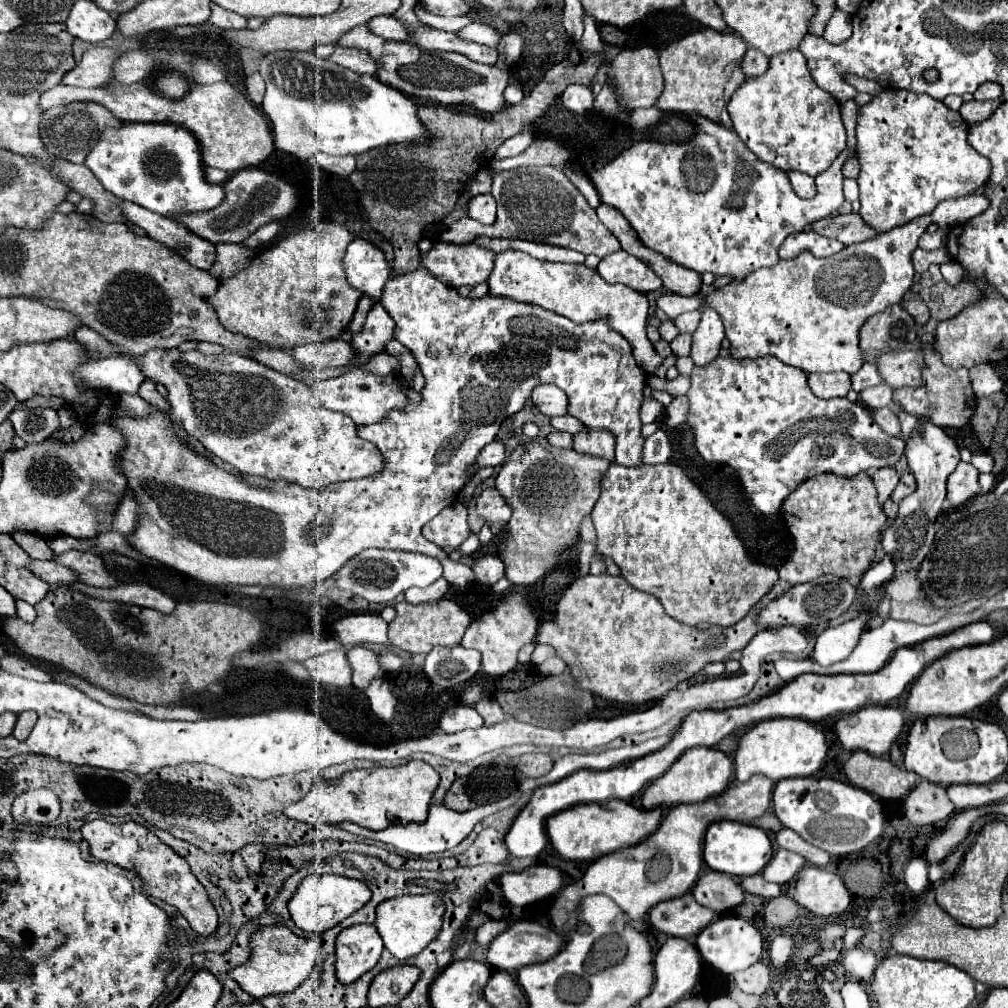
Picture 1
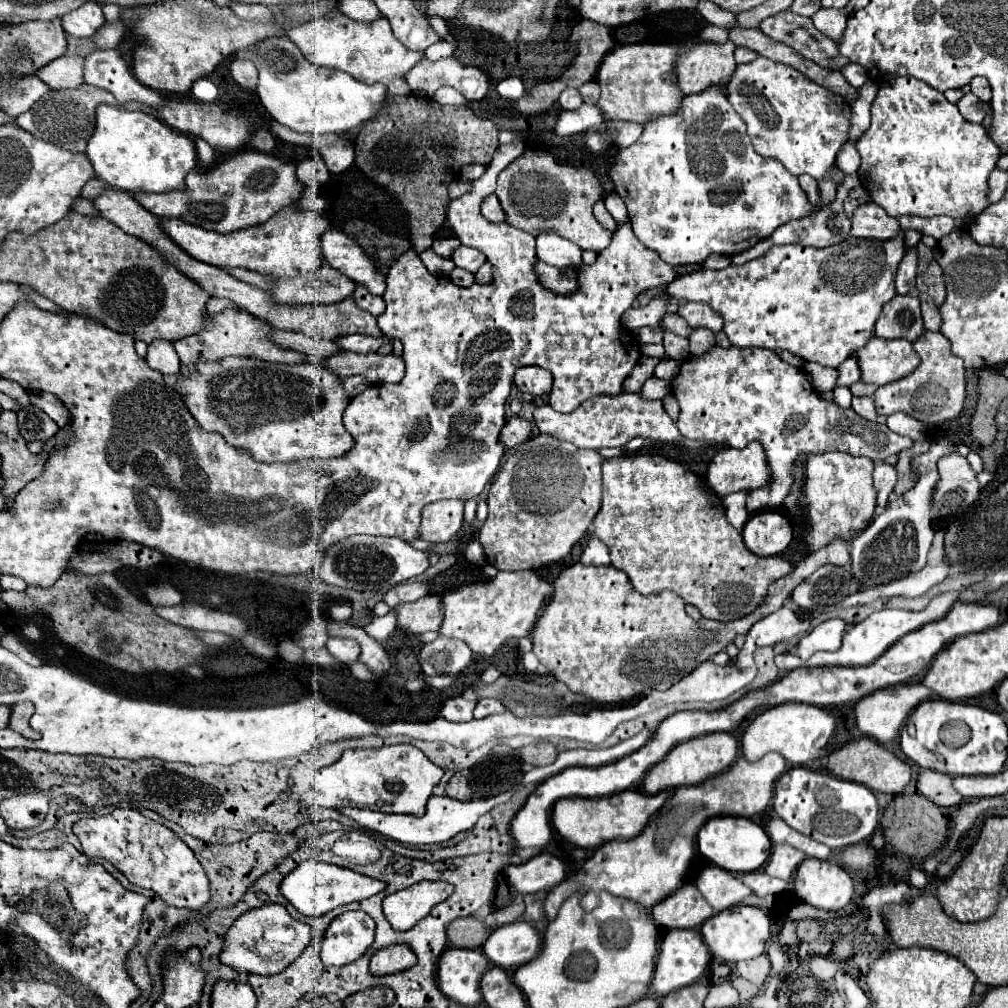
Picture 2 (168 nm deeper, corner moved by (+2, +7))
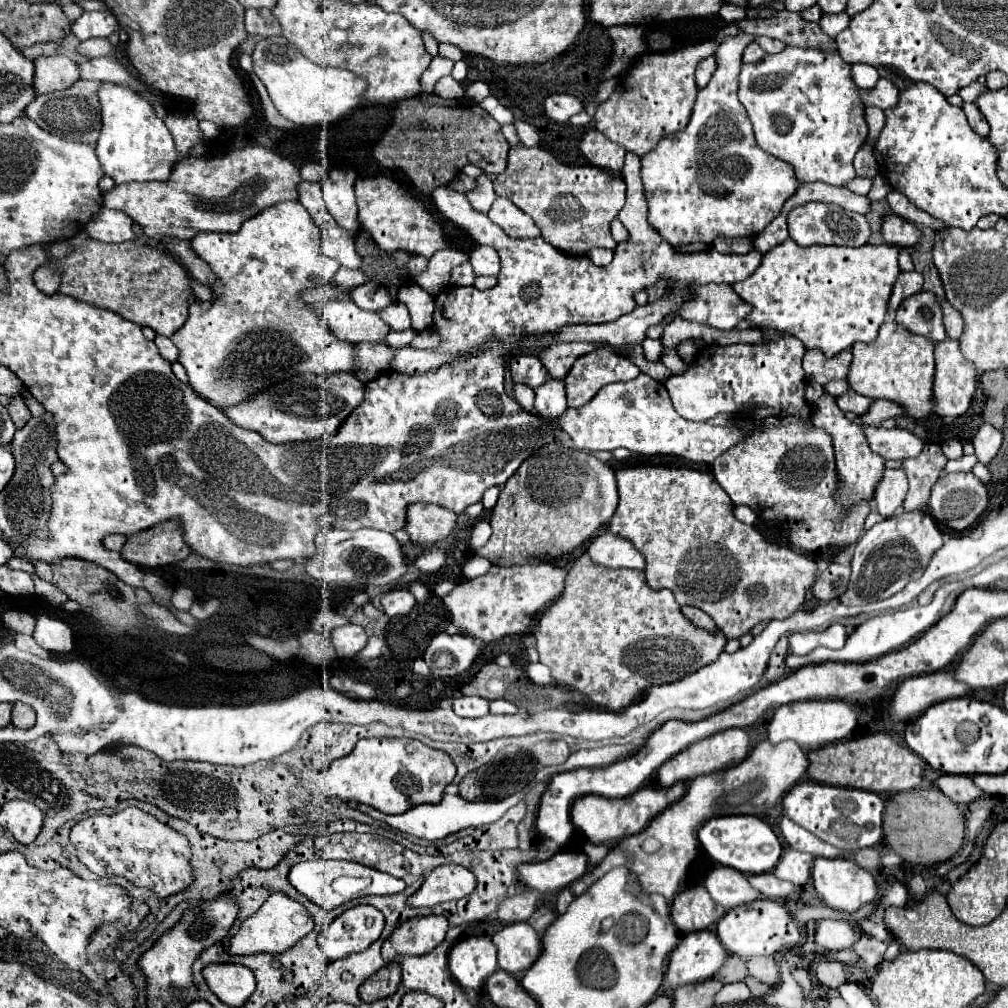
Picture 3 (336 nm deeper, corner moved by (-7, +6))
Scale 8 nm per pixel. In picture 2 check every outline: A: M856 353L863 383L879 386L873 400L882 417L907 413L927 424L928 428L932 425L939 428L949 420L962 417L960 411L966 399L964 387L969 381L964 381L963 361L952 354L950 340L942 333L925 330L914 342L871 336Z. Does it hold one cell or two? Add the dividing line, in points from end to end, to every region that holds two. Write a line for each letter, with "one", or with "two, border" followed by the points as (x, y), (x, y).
A: two, border (912, 342), (912, 348), (919, 357), (918, 364), (907, 375), (879, 386)

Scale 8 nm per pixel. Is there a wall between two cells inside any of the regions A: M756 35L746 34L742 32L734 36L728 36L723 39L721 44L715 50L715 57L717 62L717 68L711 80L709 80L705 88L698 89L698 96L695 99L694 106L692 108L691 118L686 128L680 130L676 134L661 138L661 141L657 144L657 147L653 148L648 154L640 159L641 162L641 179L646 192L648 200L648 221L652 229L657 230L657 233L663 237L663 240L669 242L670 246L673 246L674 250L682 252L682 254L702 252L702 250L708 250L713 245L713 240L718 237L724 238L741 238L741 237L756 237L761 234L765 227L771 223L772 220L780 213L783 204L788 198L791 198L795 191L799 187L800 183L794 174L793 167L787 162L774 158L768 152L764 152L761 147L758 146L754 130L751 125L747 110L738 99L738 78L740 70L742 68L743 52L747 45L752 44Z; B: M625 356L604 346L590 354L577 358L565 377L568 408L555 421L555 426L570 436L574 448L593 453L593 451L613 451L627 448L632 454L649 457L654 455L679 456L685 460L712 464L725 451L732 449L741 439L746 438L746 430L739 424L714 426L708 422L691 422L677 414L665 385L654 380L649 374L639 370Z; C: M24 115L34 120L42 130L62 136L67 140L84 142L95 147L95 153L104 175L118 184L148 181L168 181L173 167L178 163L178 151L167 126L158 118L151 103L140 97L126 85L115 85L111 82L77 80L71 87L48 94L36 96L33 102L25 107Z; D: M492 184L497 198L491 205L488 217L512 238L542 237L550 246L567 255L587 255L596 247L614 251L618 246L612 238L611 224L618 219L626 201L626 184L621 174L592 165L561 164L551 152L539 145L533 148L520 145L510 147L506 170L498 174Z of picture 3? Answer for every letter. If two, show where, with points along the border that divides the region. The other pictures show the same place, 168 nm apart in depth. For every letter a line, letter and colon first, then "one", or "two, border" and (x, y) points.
A: one
B: two, border (641, 372), (626, 381), (606, 384), (591, 399), (578, 407), (568, 407)
C: two, border (100, 82), (97, 88), (97, 96), (101, 111), (101, 127), (95, 147)
D: two, border (497, 197), (510, 199), (524, 211), (536, 224), (541, 236)

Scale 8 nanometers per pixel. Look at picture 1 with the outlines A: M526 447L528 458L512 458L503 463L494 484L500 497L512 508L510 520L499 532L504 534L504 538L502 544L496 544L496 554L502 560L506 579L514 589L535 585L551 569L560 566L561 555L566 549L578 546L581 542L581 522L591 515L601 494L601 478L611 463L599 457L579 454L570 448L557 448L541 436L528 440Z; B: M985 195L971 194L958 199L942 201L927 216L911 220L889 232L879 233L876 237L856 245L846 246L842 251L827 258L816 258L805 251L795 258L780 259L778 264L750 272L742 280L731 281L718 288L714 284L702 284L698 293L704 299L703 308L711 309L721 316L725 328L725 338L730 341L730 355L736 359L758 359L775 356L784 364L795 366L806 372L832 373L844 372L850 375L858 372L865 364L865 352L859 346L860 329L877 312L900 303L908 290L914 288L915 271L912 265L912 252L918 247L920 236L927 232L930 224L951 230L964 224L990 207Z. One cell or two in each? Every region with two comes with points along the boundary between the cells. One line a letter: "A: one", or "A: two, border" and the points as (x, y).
A: one
B: one

